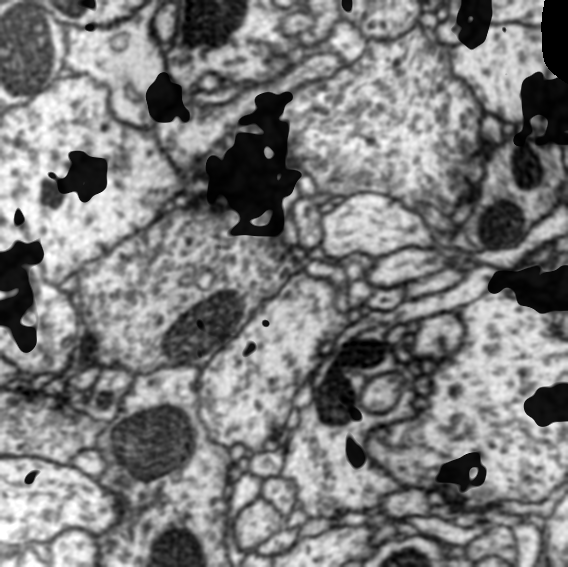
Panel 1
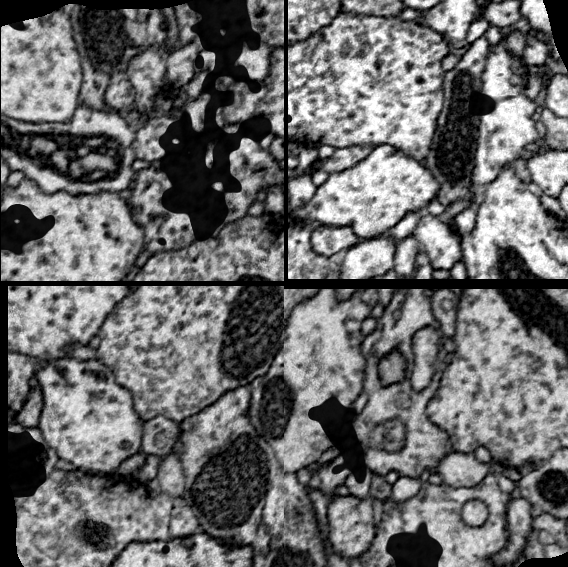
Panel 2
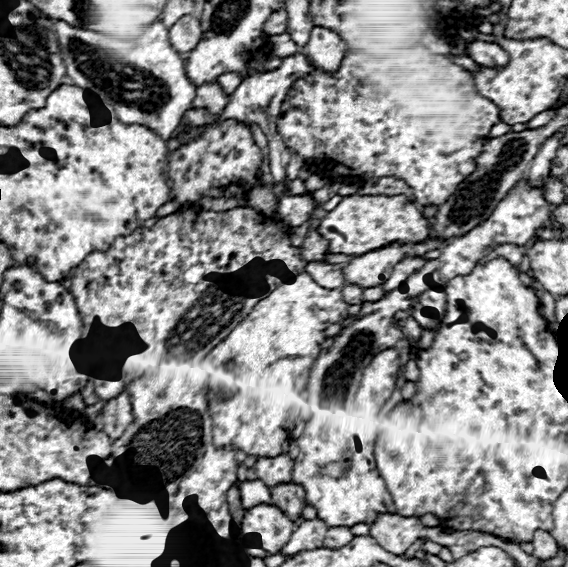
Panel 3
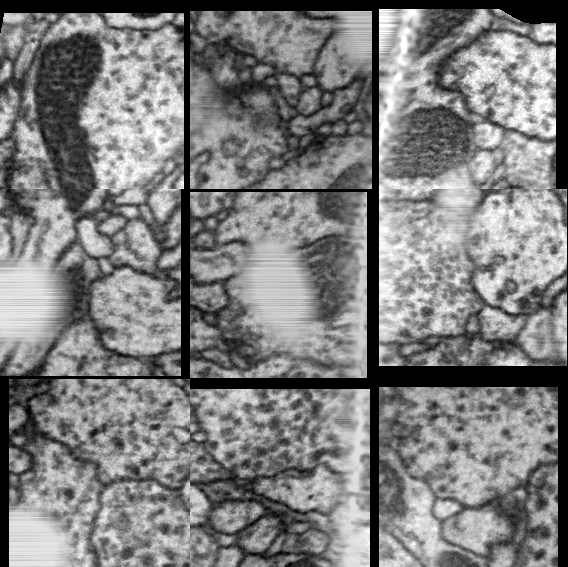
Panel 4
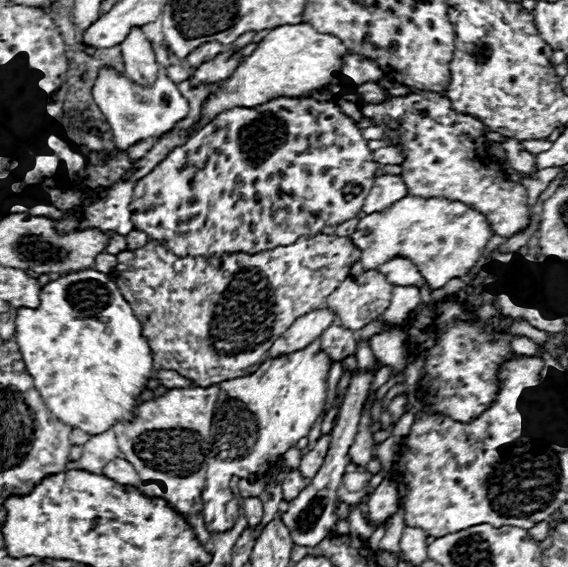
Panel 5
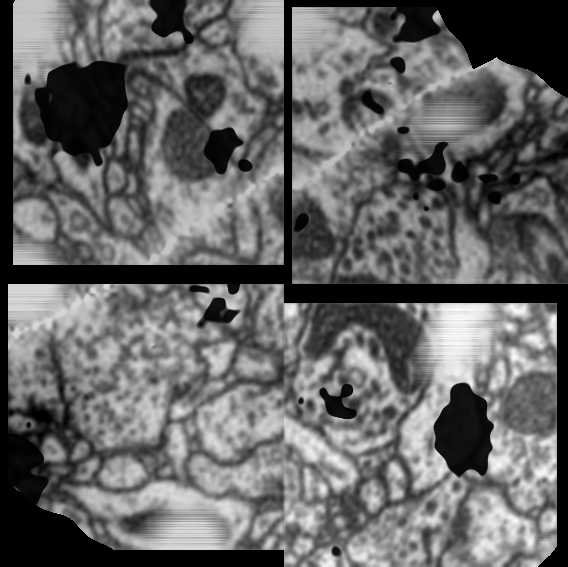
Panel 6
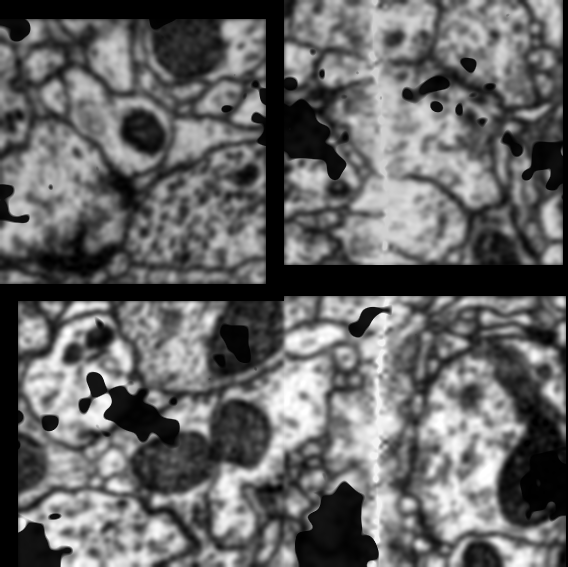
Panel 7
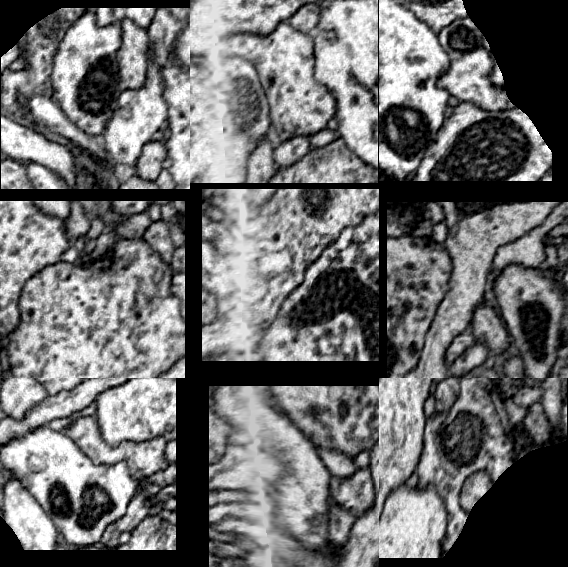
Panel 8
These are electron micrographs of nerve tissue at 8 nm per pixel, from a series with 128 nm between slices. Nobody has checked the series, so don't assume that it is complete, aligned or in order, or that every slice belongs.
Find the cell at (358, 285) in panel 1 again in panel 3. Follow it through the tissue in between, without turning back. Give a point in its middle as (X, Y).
(352, 295)

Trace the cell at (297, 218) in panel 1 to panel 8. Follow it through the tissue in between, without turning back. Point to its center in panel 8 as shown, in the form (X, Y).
(220, 273)

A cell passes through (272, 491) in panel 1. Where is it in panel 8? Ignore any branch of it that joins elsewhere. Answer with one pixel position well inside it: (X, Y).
(147, 167)

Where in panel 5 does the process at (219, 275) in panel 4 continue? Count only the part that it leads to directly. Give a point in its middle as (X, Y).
(302, 333)

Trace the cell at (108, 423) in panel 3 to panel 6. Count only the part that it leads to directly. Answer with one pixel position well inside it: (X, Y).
(239, 5)

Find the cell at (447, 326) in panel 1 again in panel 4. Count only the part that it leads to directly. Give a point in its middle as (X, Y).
(135, 246)

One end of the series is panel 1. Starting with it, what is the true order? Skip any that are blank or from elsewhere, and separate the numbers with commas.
1, 3, 2, 4, 7, 5, 6, 8

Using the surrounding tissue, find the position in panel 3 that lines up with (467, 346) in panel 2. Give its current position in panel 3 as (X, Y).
(423, 393)

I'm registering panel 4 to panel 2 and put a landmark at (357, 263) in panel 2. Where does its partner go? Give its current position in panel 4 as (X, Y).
(202, 273)

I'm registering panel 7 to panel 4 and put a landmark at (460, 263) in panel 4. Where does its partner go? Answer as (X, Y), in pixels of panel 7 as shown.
(125, 346)

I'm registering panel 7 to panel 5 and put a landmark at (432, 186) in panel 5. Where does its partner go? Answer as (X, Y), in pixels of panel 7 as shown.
(419, 173)

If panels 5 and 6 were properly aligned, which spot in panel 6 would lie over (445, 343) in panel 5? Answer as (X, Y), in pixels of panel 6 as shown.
(143, 361)

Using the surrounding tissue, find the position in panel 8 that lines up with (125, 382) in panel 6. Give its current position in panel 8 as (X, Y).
(78, 349)

